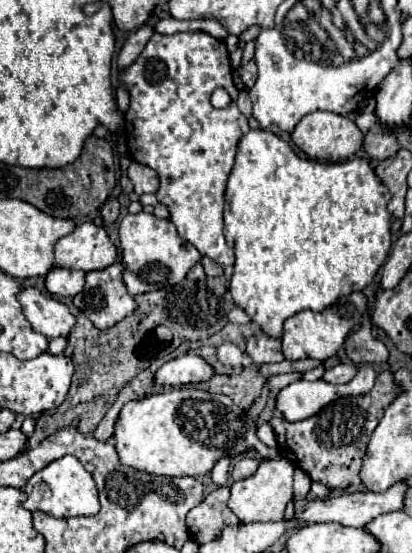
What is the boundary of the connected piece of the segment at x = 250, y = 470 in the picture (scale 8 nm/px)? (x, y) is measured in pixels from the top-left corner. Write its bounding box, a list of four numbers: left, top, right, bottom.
[232,458,266,480]

